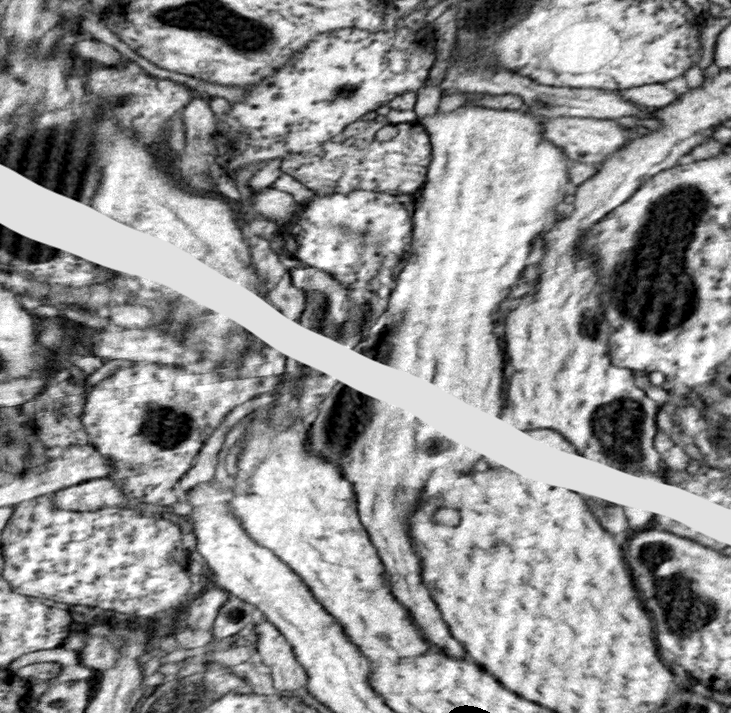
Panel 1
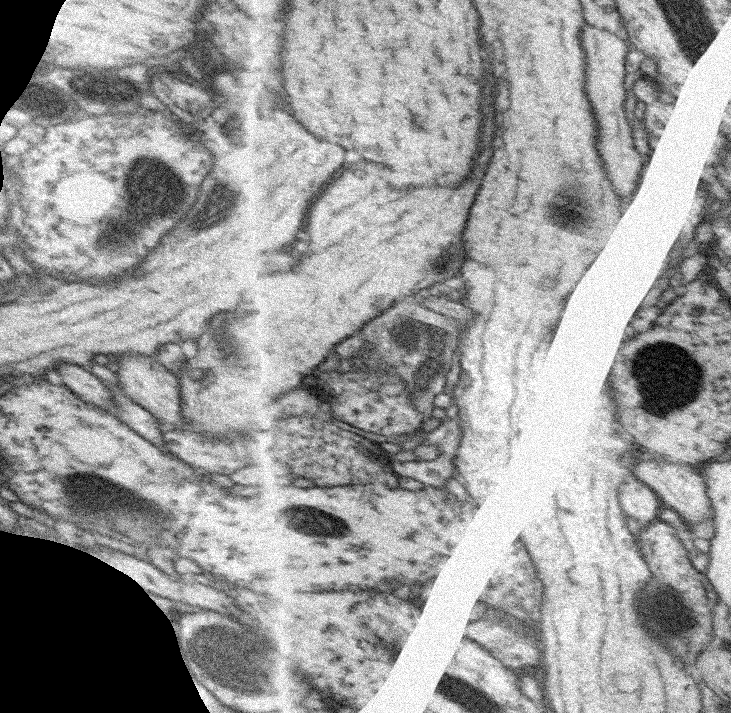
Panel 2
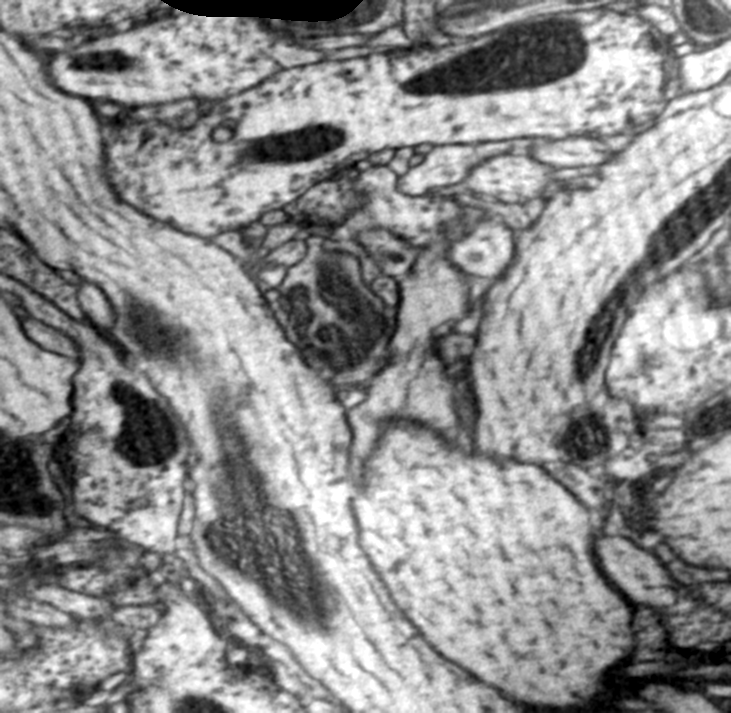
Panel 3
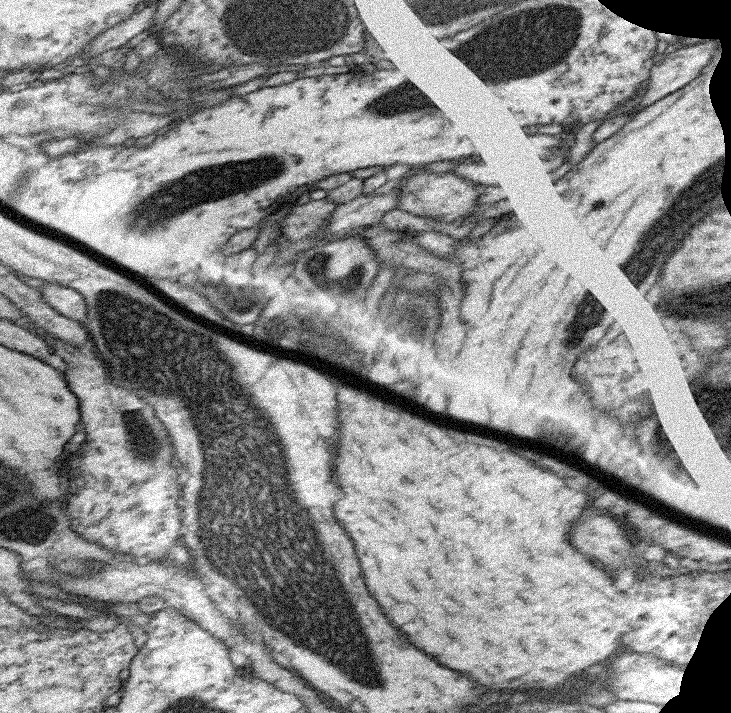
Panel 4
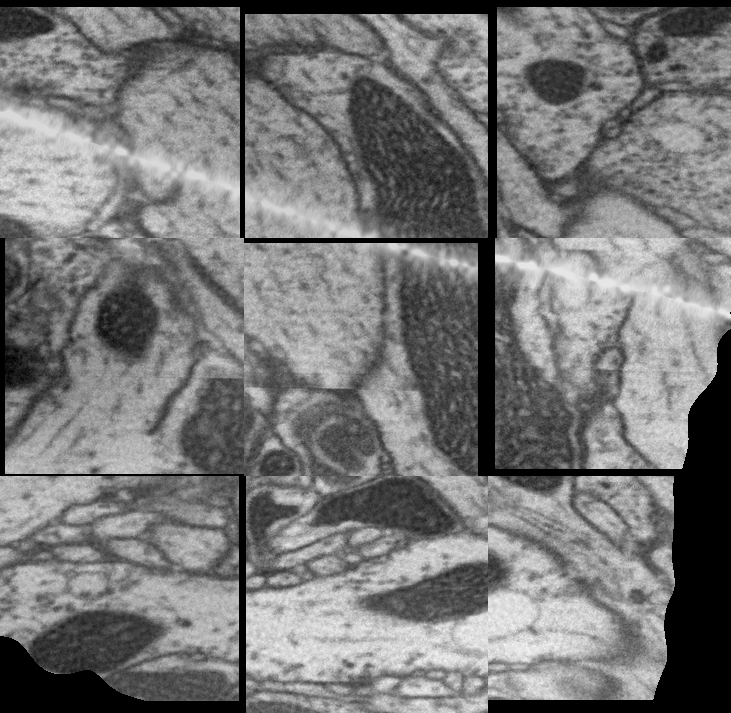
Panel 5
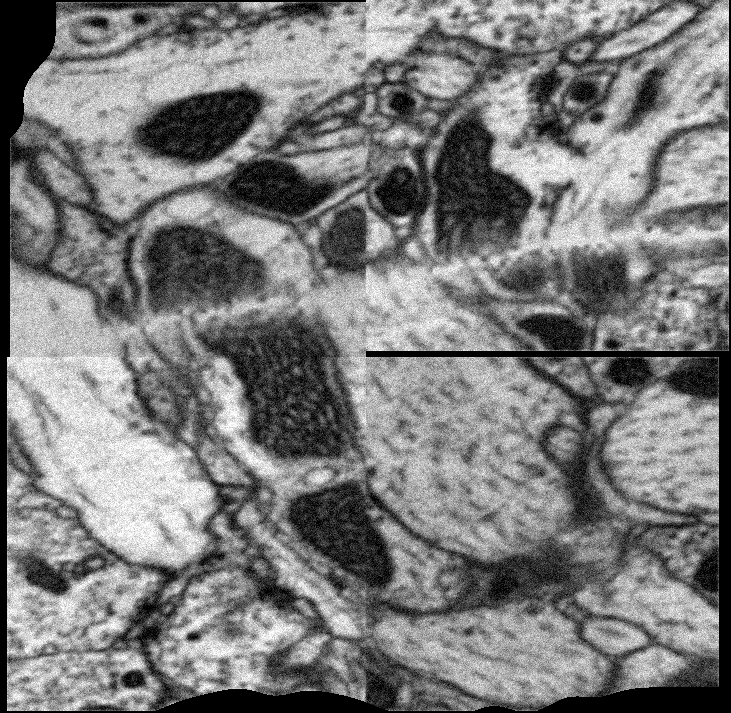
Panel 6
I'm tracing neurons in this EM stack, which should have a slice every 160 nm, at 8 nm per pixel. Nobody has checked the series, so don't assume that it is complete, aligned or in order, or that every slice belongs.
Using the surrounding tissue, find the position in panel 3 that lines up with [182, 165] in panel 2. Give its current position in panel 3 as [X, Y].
[629, 394]

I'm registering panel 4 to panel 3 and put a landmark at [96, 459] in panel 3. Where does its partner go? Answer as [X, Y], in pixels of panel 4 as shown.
[98, 469]

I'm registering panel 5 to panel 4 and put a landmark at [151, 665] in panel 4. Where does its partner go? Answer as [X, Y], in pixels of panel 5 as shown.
[575, 144]

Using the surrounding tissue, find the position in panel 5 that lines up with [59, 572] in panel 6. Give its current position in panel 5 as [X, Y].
[712, 173]

